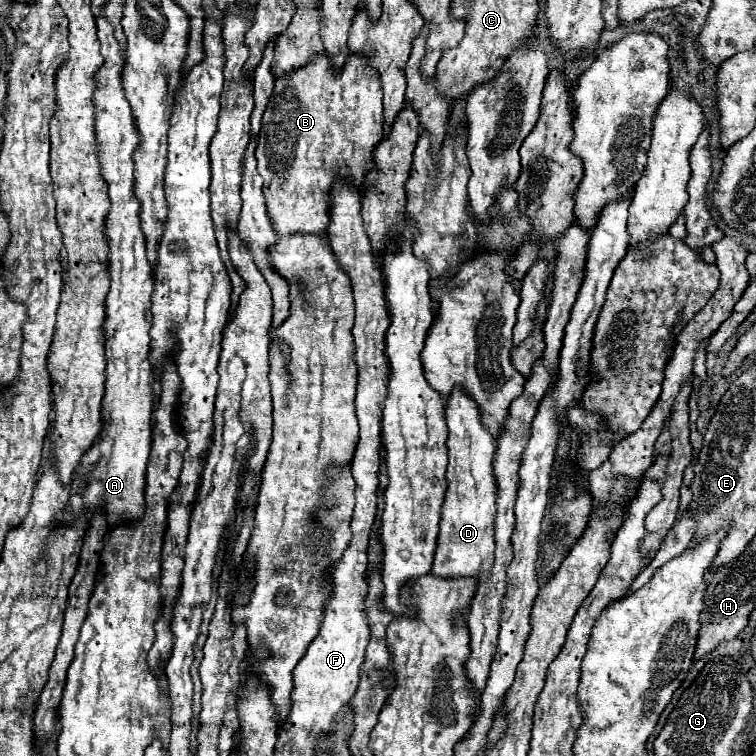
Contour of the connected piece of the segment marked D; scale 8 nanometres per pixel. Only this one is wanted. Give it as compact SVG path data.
M455 387L449 393L445 405L445 419L449 427L447 493L431 573L435 577L489 575L495 561L493 551L497 517L497 481L493 473L493 461L497 451L497 439L483 425L479 405L461 387Z

